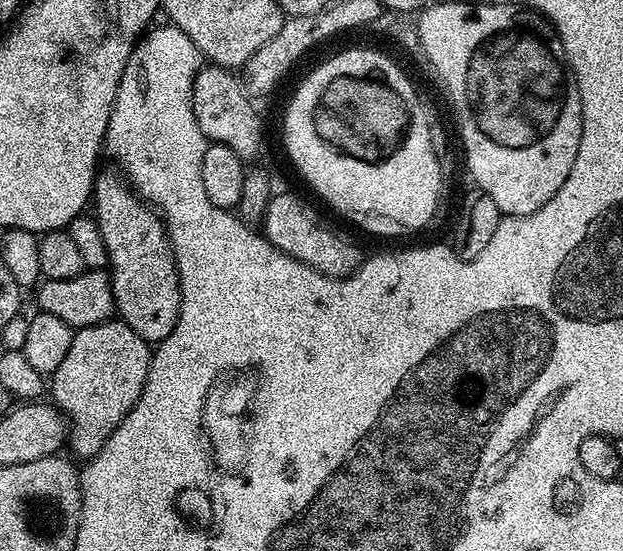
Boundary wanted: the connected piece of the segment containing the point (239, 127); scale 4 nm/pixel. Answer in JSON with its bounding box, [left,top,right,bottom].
[193,64,263,163]

